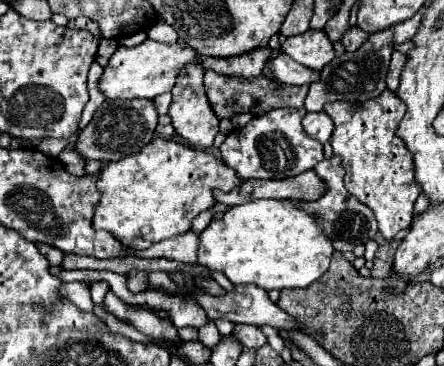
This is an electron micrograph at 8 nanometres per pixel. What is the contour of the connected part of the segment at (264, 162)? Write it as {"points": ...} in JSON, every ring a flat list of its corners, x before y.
{"points":[[272,109,260,117,252,117,242,129,234,129,220,145,224,163,236,171,240,179,288,179,314,169,322,157,320,141,310,139,302,129,306,109]]}

